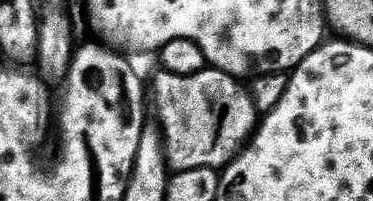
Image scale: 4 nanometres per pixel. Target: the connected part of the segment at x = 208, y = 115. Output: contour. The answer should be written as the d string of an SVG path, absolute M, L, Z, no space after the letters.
M215 69L190 77L171 75L166 70L159 74L156 95L160 98L160 123L169 168L177 173L227 167L244 150L258 126L258 110L249 88L244 88L237 76Z

